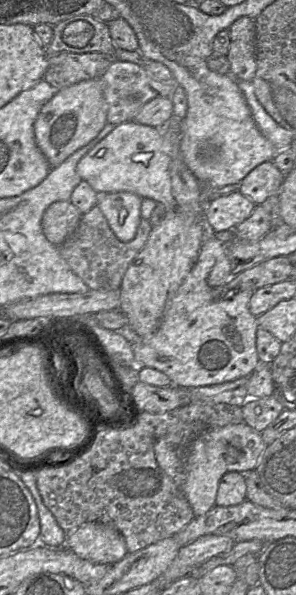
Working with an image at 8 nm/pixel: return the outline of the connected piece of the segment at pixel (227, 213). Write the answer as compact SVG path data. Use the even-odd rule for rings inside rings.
M239 191L212 199L205 207L206 225L213 231L234 229L250 216L255 204Z

